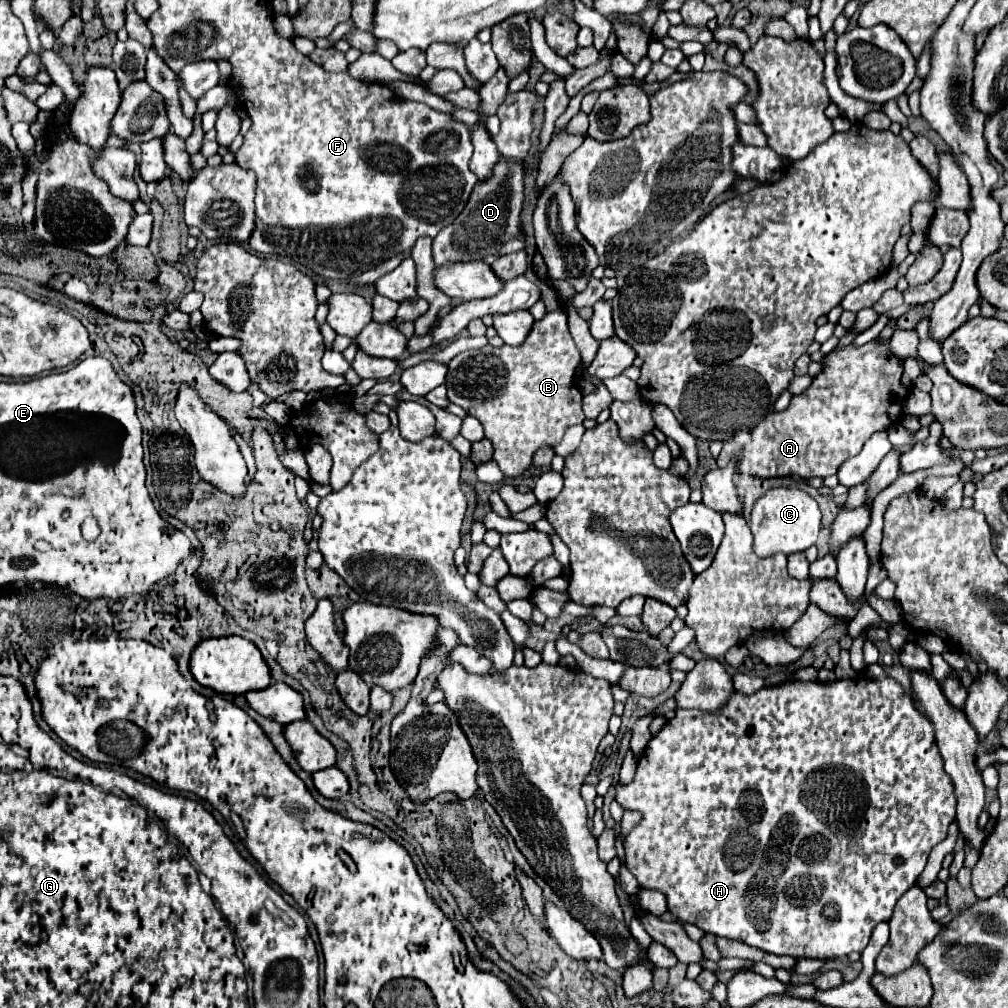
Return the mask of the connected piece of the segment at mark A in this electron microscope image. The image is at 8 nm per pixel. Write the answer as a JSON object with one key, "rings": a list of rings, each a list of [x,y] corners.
{"rings":[[[870,340],[864,346],[846,346],[832,350],[822,358],[822,372],[812,380],[812,384],[798,396],[792,396],[790,406],[784,412],[770,412],[754,430],[752,440],[744,446],[738,472],[750,474],[754,478],[784,478],[784,476],[800,476],[826,478],[836,474],[840,464],[852,456],[856,456],[864,442],[886,428],[898,422],[904,414],[904,400],[908,388],[902,384],[904,360],[890,350],[890,340]]]}

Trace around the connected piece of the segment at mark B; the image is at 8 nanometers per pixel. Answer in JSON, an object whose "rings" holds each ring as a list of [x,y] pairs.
{"rings":[[[558,310],[558,312],[546,312],[544,320],[538,320],[534,324],[522,348],[510,348],[510,346],[494,348],[486,344],[484,348],[478,350],[460,352],[450,360],[444,384],[448,388],[450,402],[464,408],[468,416],[480,420],[484,428],[484,436],[492,442],[494,462],[500,466],[506,478],[514,478],[524,474],[524,470],[532,464],[532,456],[538,448],[556,446],[562,440],[566,428],[584,422],[582,392],[574,382],[574,370],[580,362],[582,358],[568,332],[566,316],[562,310]]]}

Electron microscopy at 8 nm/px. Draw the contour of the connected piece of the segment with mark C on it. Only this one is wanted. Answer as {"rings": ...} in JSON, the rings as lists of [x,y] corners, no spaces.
{"rings":[[[774,488],[768,490],[756,504],[750,516],[750,528],[754,534],[754,552],[760,558],[770,558],[778,552],[794,554],[804,552],[816,544],[820,532],[818,504],[798,488]]]}

